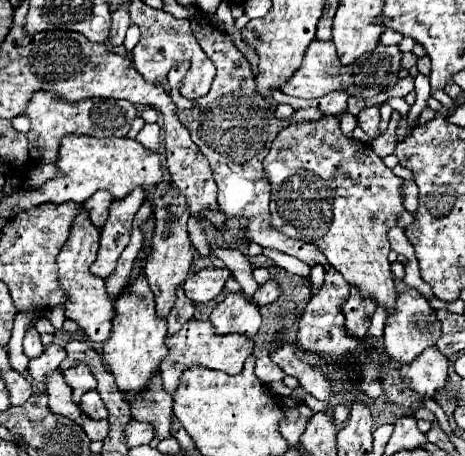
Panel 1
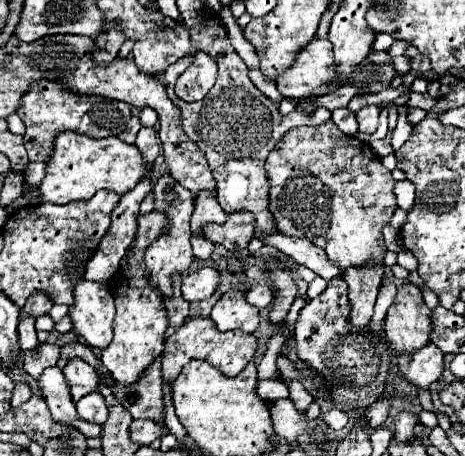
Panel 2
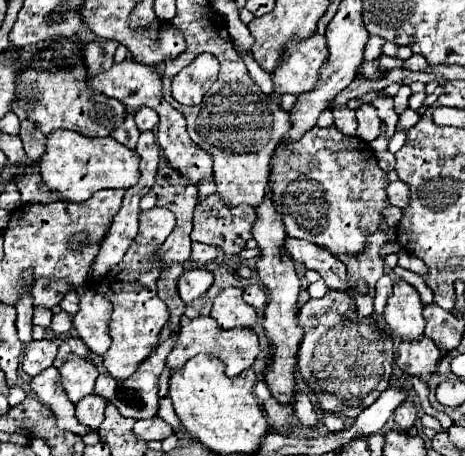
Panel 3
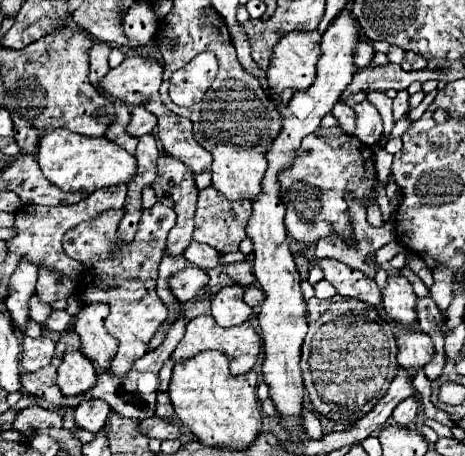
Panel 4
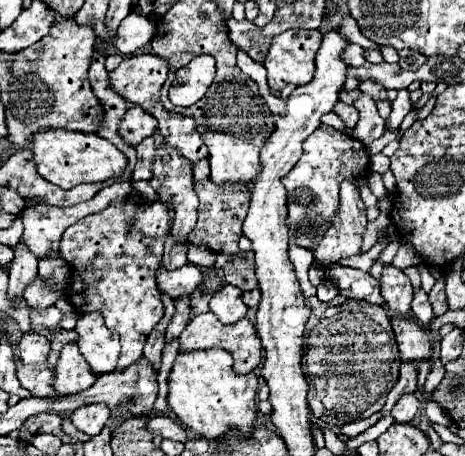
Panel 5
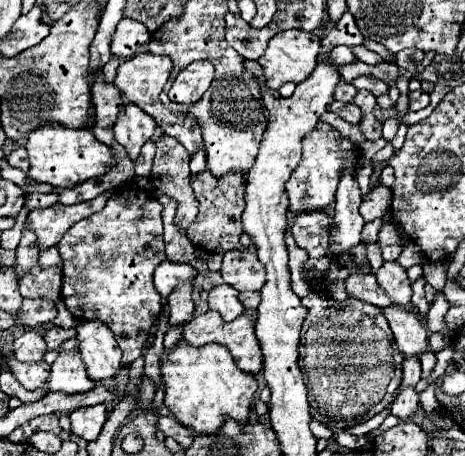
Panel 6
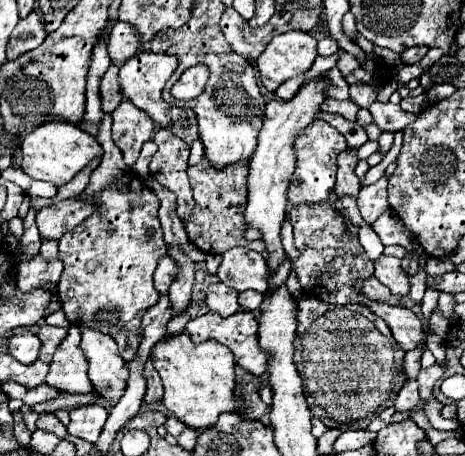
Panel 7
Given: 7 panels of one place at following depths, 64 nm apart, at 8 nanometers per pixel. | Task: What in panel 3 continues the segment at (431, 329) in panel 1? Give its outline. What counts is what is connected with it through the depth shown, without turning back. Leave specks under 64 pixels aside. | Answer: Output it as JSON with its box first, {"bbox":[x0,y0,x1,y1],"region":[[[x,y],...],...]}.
{"bbox":[384,280,424,342],"region":[[[404,280],[394,282],[394,292],[388,298],[384,320],[390,334],[402,342],[416,342],[424,336],[424,304],[414,286]]]}

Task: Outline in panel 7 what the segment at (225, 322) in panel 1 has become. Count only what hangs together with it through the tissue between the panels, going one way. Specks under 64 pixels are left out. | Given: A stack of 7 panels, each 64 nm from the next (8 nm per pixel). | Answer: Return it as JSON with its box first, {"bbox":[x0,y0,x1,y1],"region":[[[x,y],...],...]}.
{"bbox":[206,282,240,318],"region":[[[222,282],[218,284],[212,284],[206,292],[206,304],[210,310],[218,312],[220,316],[228,318],[232,314],[236,314],[236,310],[240,310],[240,304],[238,304],[238,292]]]}

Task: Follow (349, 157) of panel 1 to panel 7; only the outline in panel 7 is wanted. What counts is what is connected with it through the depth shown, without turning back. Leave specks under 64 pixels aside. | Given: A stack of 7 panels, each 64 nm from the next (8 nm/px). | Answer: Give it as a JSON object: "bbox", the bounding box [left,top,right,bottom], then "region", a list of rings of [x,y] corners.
{"bbox":[288,120,348,206],"region":[[[324,120],[312,122],[312,126],[308,126],[304,134],[296,138],[298,162],[296,162],[296,170],[292,174],[290,188],[288,188],[290,204],[300,206],[300,204],[328,202],[330,194],[334,192],[334,184],[336,184],[336,158],[344,150],[348,150],[346,138],[336,128],[332,128]]]}

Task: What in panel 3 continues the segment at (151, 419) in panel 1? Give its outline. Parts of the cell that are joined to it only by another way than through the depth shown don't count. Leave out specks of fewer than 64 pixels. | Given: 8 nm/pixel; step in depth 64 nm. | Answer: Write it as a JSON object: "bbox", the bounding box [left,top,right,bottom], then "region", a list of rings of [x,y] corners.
{"bbox":[94,332,176,420],"region":[[[176,332],[166,340],[162,342],[156,352],[152,356],[148,356],[148,360],[144,360],[140,364],[140,368],[126,380],[116,380],[112,378],[110,374],[100,374],[98,380],[96,380],[96,388],[94,388],[94,394],[102,396],[104,400],[108,402],[114,402],[116,408],[120,410],[122,416],[126,418],[134,418],[134,420],[142,420],[142,418],[154,418],[156,412],[158,412],[158,376],[160,372],[164,370],[164,362],[166,362],[166,356],[168,352],[172,350],[174,346],[174,340],[176,340]]]}

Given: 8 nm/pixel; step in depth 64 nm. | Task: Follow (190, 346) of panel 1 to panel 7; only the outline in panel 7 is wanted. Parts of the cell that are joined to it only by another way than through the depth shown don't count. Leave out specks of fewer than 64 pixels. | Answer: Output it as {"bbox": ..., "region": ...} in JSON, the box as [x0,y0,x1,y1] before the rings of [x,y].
{"bbox":[186,312,268,376],"region":[[[208,312],[204,316],[198,316],[194,320],[190,320],[186,324],[186,332],[190,334],[194,344],[206,342],[206,340],[218,340],[220,344],[228,346],[236,358],[236,364],[242,366],[246,372],[252,372],[254,376],[260,376],[266,372],[266,362],[268,362],[268,354],[260,348],[258,344],[258,322],[256,316],[252,312],[236,312],[230,318],[222,318],[218,312]]]}

